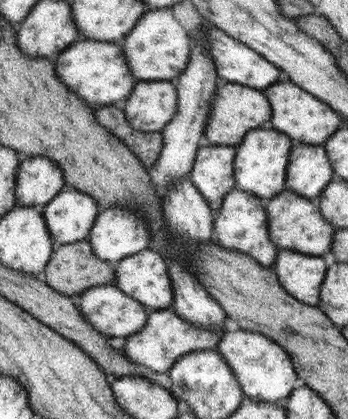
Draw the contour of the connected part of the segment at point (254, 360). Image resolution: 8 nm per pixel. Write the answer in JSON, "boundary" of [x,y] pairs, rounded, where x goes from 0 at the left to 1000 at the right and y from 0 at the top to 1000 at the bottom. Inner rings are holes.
{"boundary":[[[693,785],[647,790],[621,835],[667,878],[670,895],[681,897],[681,914],[693,916],[701,945],[733,959],[790,962],[802,950],[825,950],[842,931],[874,921],[830,840],[756,797]]]}

